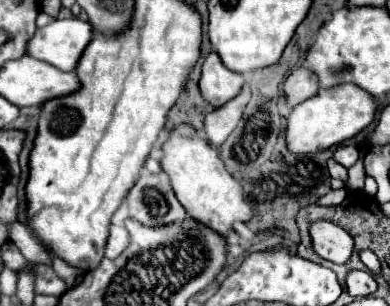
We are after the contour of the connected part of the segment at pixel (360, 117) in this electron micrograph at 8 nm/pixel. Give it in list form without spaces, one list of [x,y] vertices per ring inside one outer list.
[[[334,87],[334,91],[320,91],[312,99],[306,99],[292,109],[284,133],[286,149],[294,155],[322,153],[328,147],[338,145],[368,127],[374,119],[374,111],[374,99],[370,99],[370,95],[362,95],[358,87]]]

